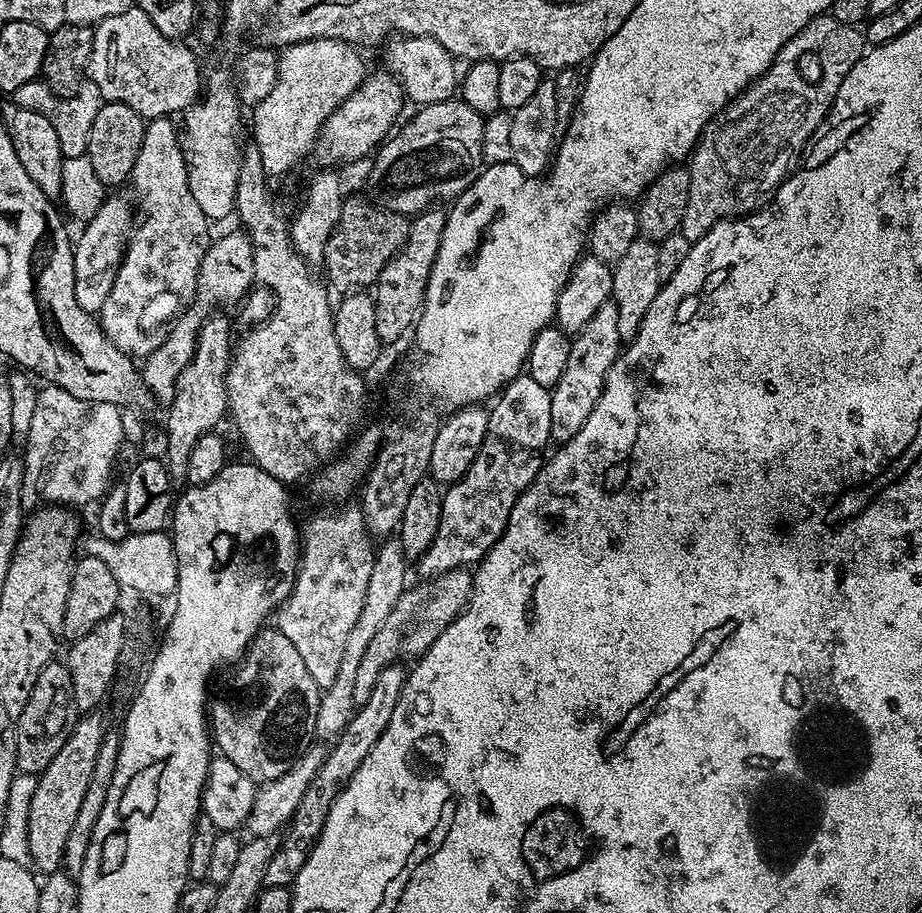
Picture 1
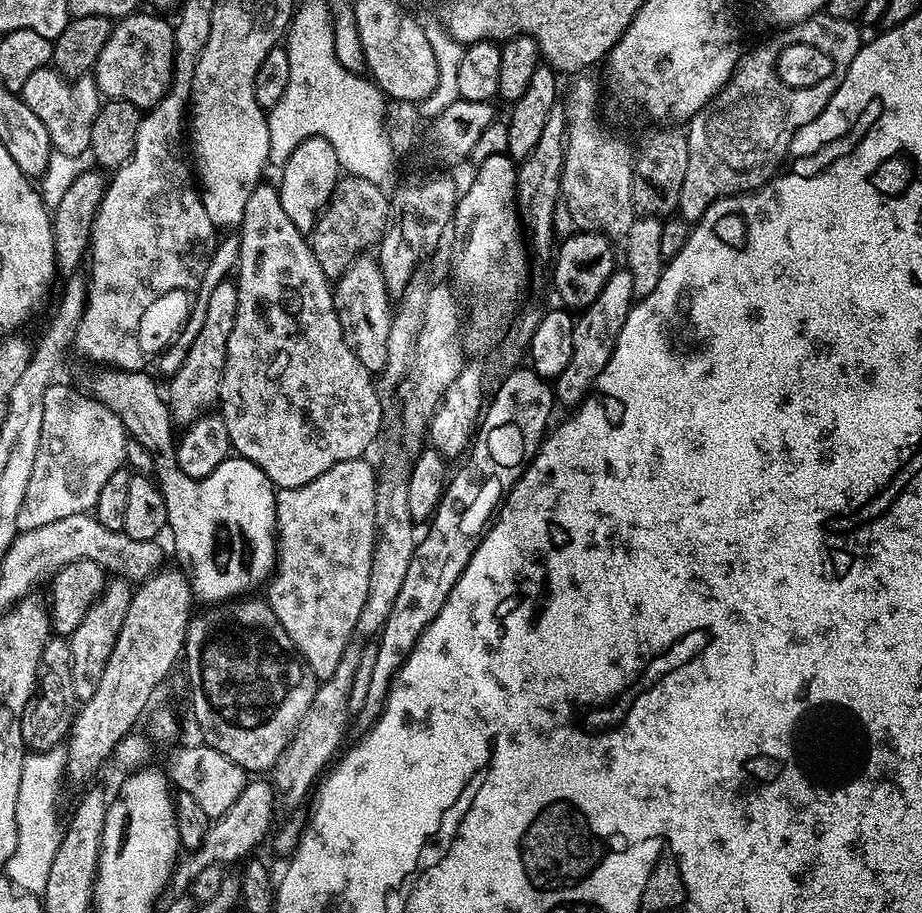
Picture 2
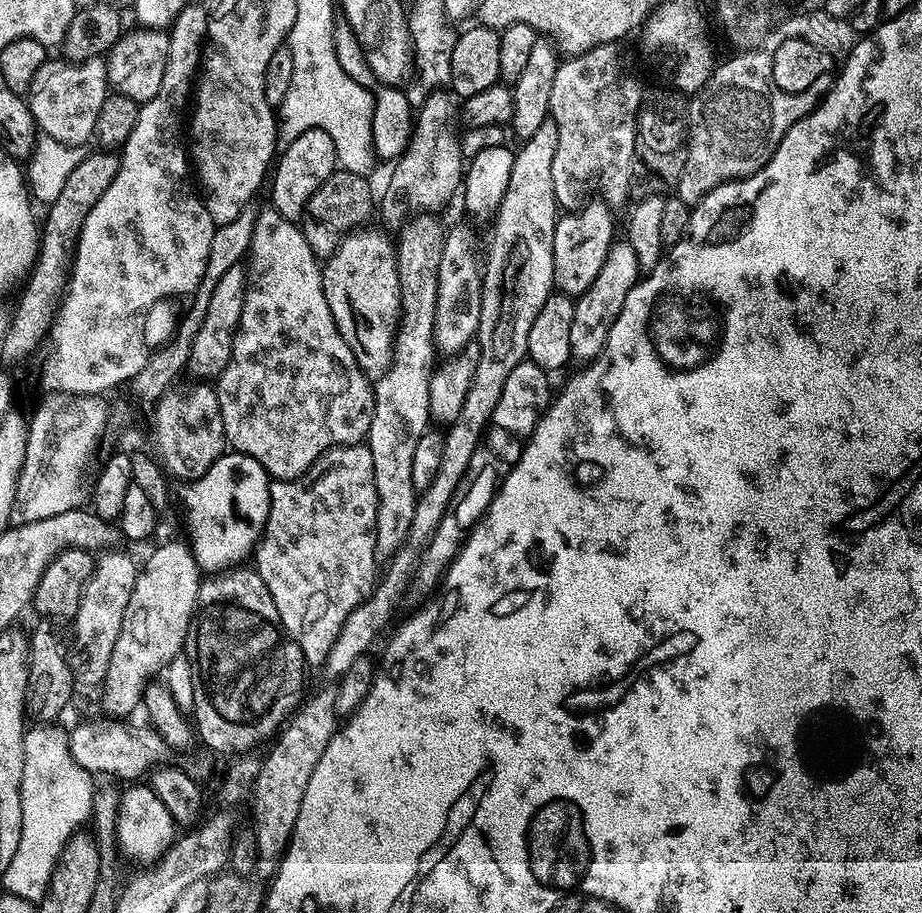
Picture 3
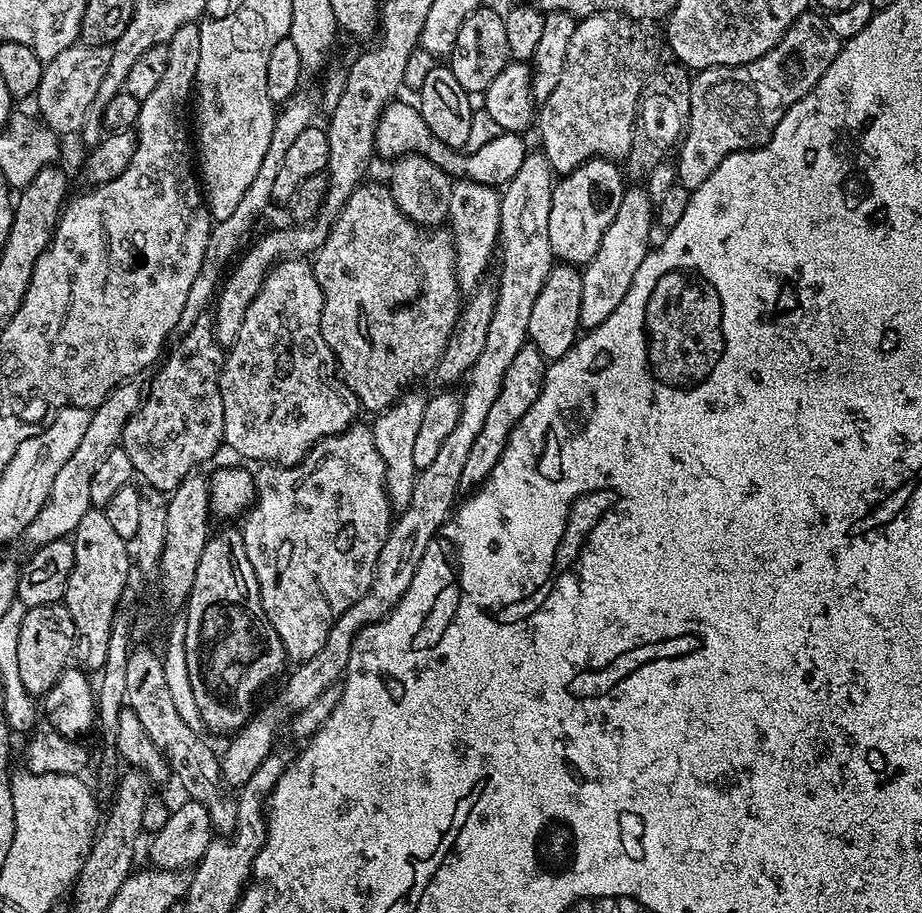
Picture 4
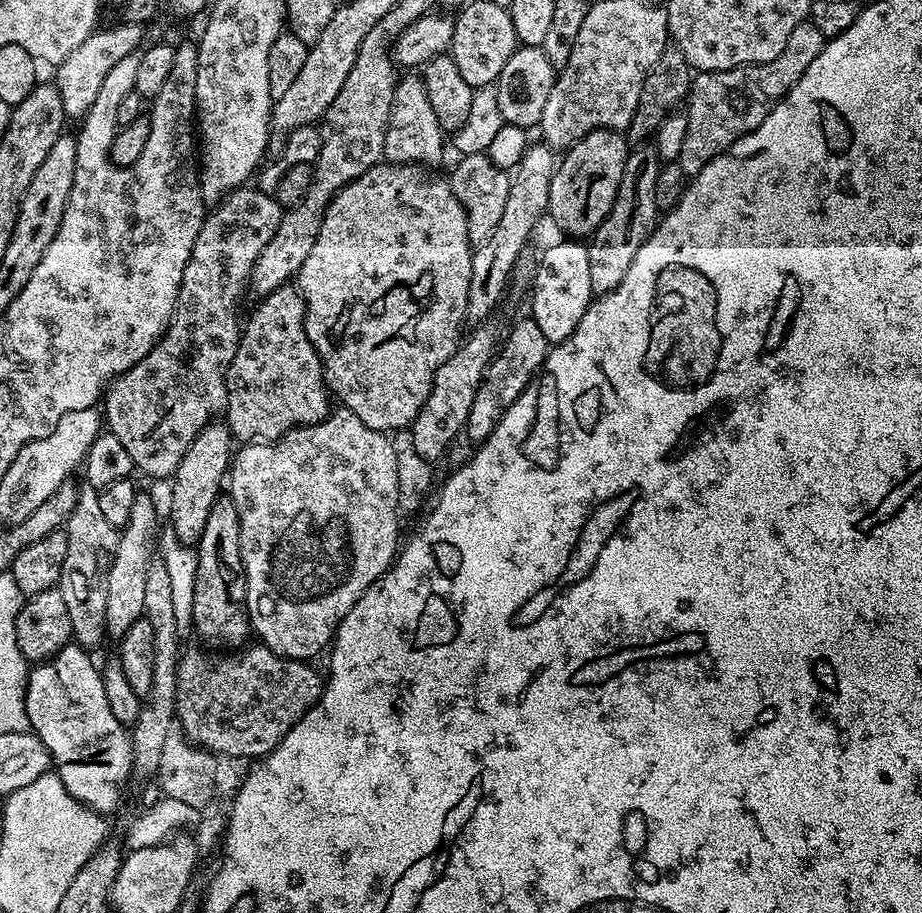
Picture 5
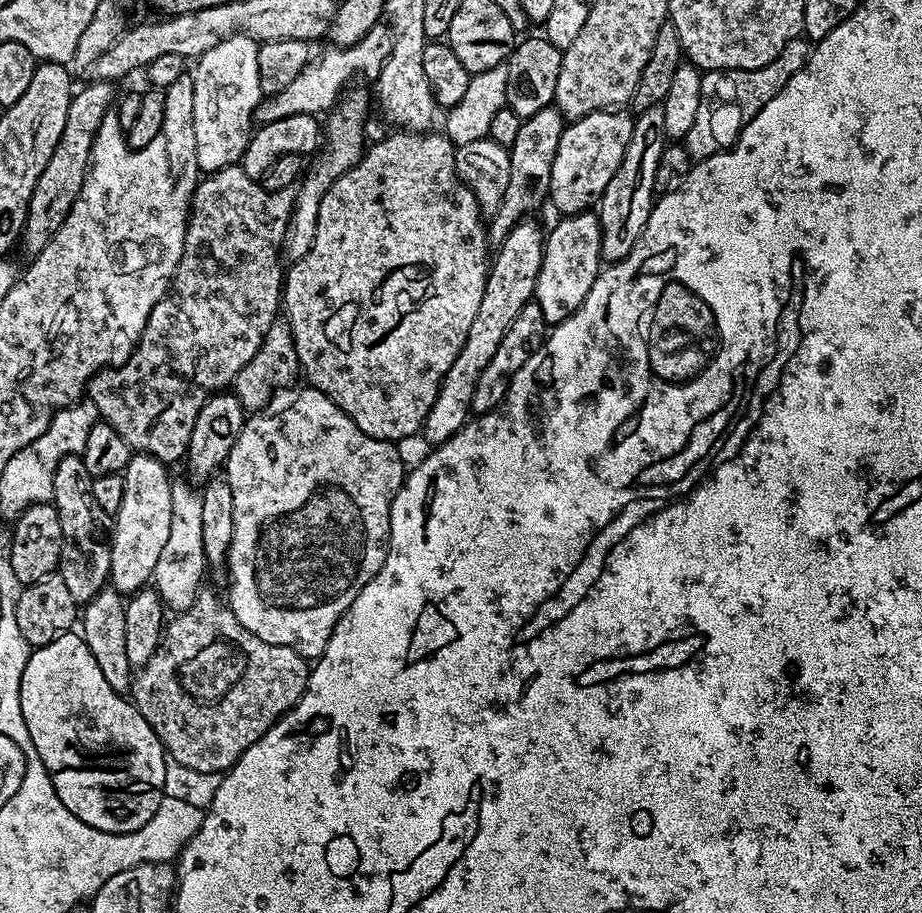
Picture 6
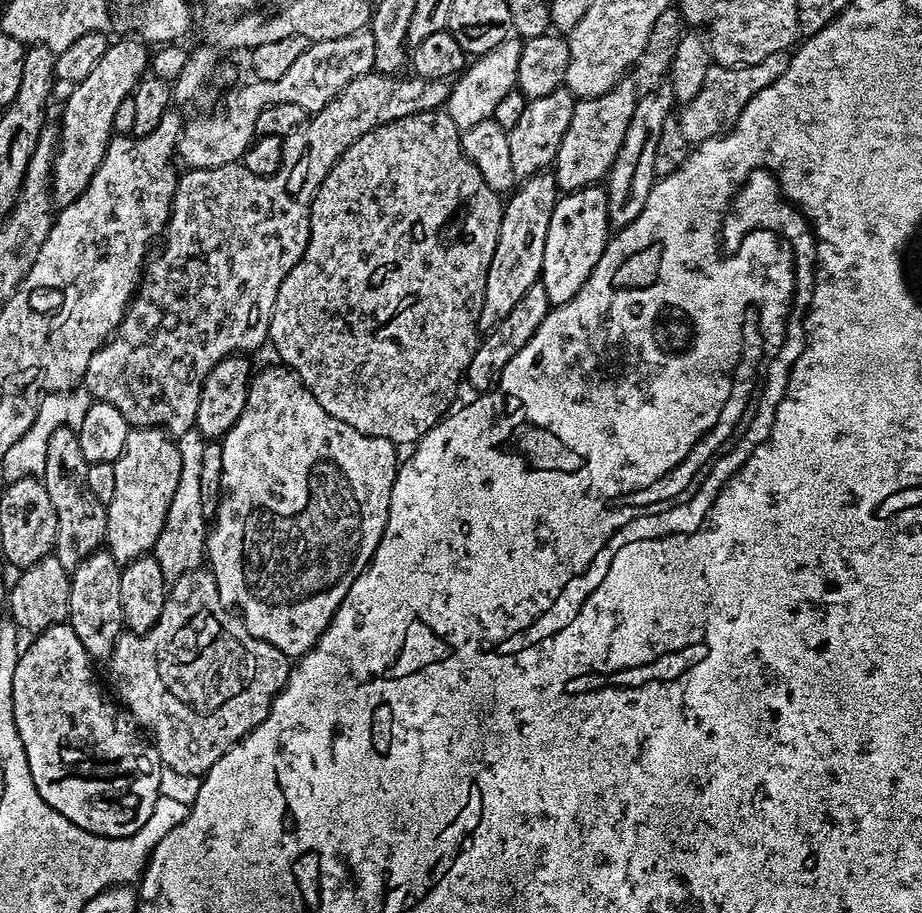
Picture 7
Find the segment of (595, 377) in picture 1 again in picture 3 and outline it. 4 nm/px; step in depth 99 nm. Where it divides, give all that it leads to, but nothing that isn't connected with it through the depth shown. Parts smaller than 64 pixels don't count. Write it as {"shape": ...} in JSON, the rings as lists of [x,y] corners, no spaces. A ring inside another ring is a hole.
{"shape":[[[620,238],[612,243],[606,254],[606,262],[602,262],[602,270],[598,270],[598,278],[590,282],[590,286],[581,296],[575,297],[574,323],[570,325],[570,346],[572,355],[578,361],[591,362],[600,355],[606,346],[606,338],[626,302],[626,294],[641,279],[642,269],[634,254],[634,246],[627,239]]]}

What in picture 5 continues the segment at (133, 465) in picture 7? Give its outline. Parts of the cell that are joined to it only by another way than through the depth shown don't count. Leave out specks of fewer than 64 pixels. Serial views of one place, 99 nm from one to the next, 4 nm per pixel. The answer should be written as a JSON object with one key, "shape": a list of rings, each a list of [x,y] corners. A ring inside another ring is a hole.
{"shape":[[[144,492],[137,493],[130,522],[121,529],[119,546],[113,556],[110,570],[109,589],[106,596],[105,633],[113,639],[120,639],[134,622],[144,615],[146,600],[146,574],[151,564],[158,526],[158,514],[151,498]]]}

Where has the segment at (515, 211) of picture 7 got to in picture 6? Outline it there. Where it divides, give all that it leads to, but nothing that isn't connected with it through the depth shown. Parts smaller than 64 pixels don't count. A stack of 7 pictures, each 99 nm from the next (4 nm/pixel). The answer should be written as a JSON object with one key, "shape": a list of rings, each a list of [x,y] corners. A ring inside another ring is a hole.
{"shape":[[[535,219],[521,220],[514,226],[507,238],[495,249],[490,260],[488,275],[484,278],[482,303],[478,306],[478,315],[470,326],[470,334],[466,334],[466,342],[454,358],[454,366],[446,370],[444,381],[440,384],[438,394],[434,398],[434,406],[428,408],[424,419],[422,437],[428,446],[444,444],[454,434],[464,429],[472,412],[474,386],[478,386],[480,372],[486,370],[490,358],[498,351],[506,330],[518,318],[522,306],[526,306],[536,295],[536,283],[544,257],[545,233],[535,224]]]}

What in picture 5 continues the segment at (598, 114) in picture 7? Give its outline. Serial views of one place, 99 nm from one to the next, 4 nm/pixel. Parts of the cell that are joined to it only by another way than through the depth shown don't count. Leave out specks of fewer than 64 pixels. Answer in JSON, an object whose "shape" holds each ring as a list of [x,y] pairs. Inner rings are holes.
{"shape":[[[601,130],[583,136],[563,153],[548,187],[547,215],[568,238],[588,238],[608,217],[622,182],[622,170],[628,161],[630,144],[618,132]]]}

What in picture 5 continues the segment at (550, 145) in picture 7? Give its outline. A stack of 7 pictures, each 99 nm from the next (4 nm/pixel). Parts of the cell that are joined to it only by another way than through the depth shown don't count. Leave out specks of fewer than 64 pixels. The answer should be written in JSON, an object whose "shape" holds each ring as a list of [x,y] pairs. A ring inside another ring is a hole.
{"shape":[[[543,142],[533,143],[525,148],[522,158],[516,163],[514,171],[511,173],[512,185],[510,186],[510,198],[506,198],[506,210],[502,210],[502,219],[498,222],[498,227],[494,229],[494,234],[486,238],[484,244],[479,245],[472,253],[472,265],[470,266],[470,298],[466,300],[466,314],[468,320],[473,325],[479,326],[489,319],[488,315],[500,304],[500,299],[504,296],[504,291],[508,288],[508,280],[513,279],[516,270],[516,261],[521,259],[524,246],[528,242],[532,231],[536,228],[536,223],[540,219],[545,219],[548,211],[548,187],[552,181],[552,173],[558,163],[553,149]]]}

